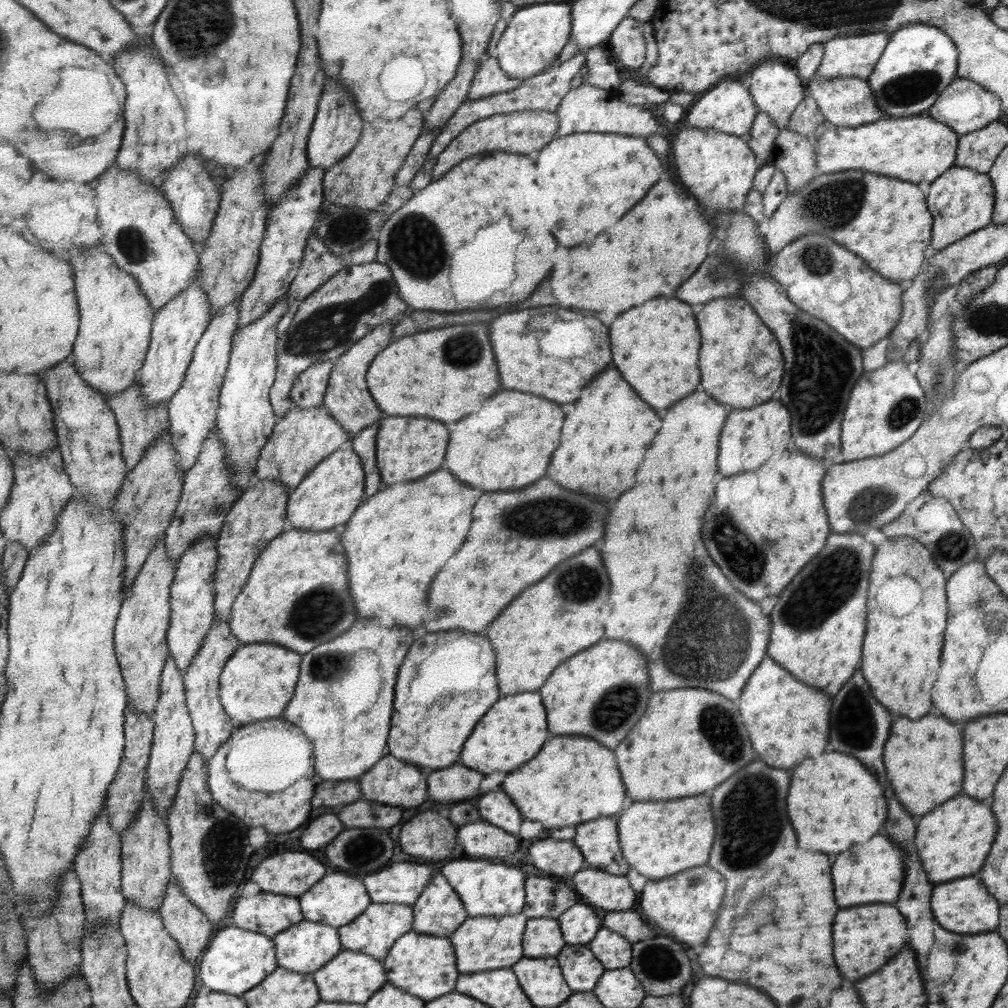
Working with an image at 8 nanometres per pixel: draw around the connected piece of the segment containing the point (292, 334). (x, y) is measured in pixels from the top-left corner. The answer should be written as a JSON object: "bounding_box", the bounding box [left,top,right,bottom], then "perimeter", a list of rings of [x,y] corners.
{"bounding_box":[270,261,410,416],"perimeter":[[[375,261],[350,265],[337,272],[301,304],[287,333],[280,334],[277,344],[277,380],[270,396],[277,416],[287,416],[296,406],[291,399],[291,392],[302,372],[315,363],[339,359],[369,332],[383,323],[402,317],[408,310],[410,306],[399,293],[393,271],[385,263]]]}

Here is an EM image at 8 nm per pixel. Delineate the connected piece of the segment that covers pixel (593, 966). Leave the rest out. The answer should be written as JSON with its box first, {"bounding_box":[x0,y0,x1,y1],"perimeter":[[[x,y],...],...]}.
{"bounding_box":[556,943,606,992],"perimeter":[[[567,943],[556,959],[560,961],[561,968],[564,969],[568,985],[575,992],[595,990],[601,976],[606,973],[604,964],[588,945]]]}

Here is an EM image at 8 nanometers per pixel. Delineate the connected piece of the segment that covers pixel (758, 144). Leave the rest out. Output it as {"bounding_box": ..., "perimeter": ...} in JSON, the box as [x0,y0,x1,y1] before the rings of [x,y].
{"bounding_box":[745,110,780,165],"perimeter":[[[758,110],[755,118],[753,118],[749,138],[745,139],[745,143],[753,149],[757,164],[765,165],[769,161],[773,142],[779,132],[780,129],[774,124],[774,120]]]}

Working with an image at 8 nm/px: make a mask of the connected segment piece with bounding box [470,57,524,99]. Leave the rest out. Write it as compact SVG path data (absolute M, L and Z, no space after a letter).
M497 57L484 60L476 72L470 89L470 99L485 99L520 88L524 81L509 77Z

